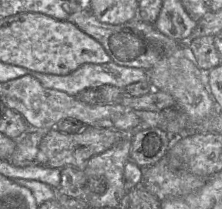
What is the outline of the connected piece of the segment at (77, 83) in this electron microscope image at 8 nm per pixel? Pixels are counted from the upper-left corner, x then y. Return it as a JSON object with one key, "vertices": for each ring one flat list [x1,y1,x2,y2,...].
{"vertices":[[112,60,103,64,86,63,68,75,45,74,31,70,30,74,20,74,16,78,25,75,35,77,46,88,71,96,100,85,113,85,125,90,132,83,149,81,146,70,121,66]]}

